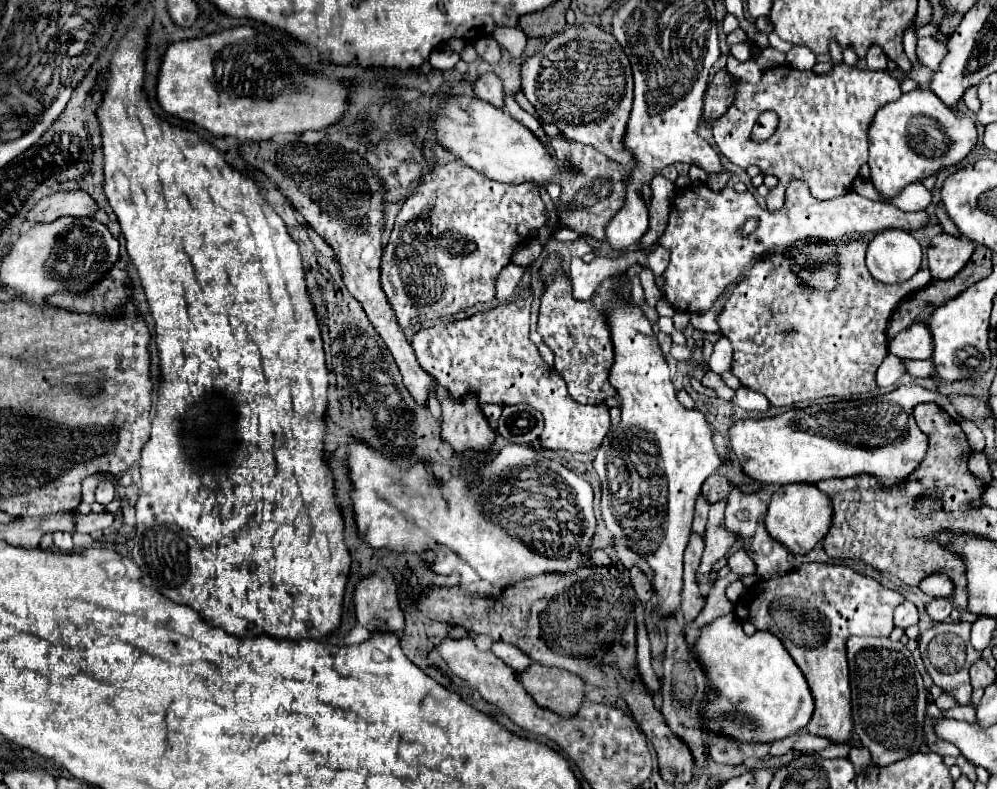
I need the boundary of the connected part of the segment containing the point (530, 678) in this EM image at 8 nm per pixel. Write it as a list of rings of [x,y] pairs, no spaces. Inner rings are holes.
[[[531,664],[517,676],[539,706],[565,718],[579,712],[579,706],[585,698],[585,682],[577,674],[561,668]]]

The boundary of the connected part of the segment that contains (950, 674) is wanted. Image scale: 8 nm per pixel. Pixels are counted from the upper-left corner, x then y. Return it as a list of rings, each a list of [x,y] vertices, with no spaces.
[[[951,622],[951,624],[937,624],[929,630],[925,630],[919,638],[919,650],[923,664],[933,678],[935,686],[941,686],[941,690],[955,698],[959,706],[973,706],[971,704],[971,692],[973,686],[969,682],[969,666],[971,662],[981,658],[981,652],[975,650],[969,642],[969,630],[971,622]]]

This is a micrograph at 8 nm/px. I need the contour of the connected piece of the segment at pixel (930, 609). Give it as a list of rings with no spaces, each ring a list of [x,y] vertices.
[[[937,598],[933,602],[927,604],[927,614],[931,616],[931,620],[935,622],[945,622],[949,620],[949,614],[953,610],[953,602],[949,598]]]

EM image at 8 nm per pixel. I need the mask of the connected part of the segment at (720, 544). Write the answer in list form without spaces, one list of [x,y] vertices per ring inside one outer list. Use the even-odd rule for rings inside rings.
[[[717,502],[711,504],[709,508],[709,516],[707,516],[707,528],[703,534],[703,542],[705,542],[705,550],[701,554],[701,564],[697,570],[697,580],[705,574],[711,572],[711,566],[725,556],[725,552],[735,544],[735,538],[731,538],[731,534],[727,534],[727,530],[723,530],[723,510],[725,510],[727,502]]]

